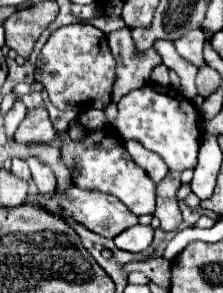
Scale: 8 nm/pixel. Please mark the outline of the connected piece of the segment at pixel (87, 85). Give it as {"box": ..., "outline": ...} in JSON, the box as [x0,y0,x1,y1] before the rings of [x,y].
{"box":[34,23,116,113],"outline":[[[72,23],[56,29],[42,47],[36,63],[34,79],[42,83],[48,97],[58,109],[74,109],[82,113],[86,109],[102,109],[110,103],[110,93],[116,75],[116,61],[110,53],[106,37],[94,25]]]}

